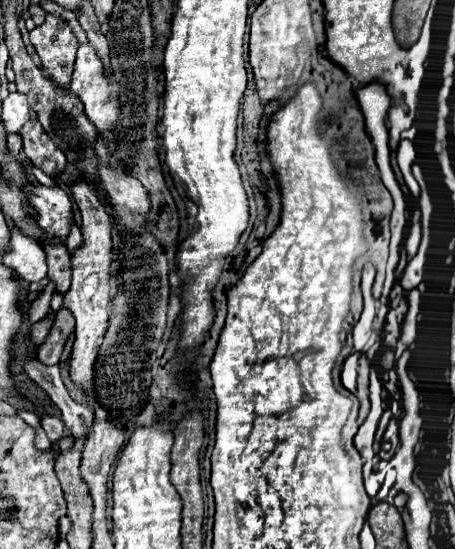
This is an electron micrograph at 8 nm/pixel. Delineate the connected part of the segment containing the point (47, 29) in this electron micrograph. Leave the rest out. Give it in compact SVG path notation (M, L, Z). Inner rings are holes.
M49 14L41 26L35 26L35 30L29 32L29 36L41 58L45 76L51 78L59 88L69 84L75 64L75 52L79 48L69 24L63 18Z

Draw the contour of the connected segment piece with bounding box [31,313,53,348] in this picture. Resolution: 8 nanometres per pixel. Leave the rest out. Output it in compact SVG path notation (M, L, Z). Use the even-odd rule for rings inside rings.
M48 313L42 320L33 324L31 327L31 337L37 348L43 344L49 330L51 329L53 321L50 319L50 316L51 314Z

